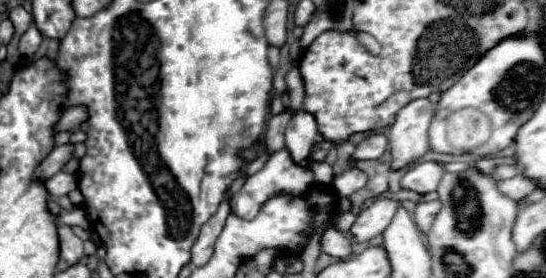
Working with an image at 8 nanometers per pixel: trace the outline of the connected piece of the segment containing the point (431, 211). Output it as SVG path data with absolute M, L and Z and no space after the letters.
M431 201L431 203L419 203L415 209L415 223L421 229L421 233L427 233L431 229L431 223L439 211L441 203L439 201Z

